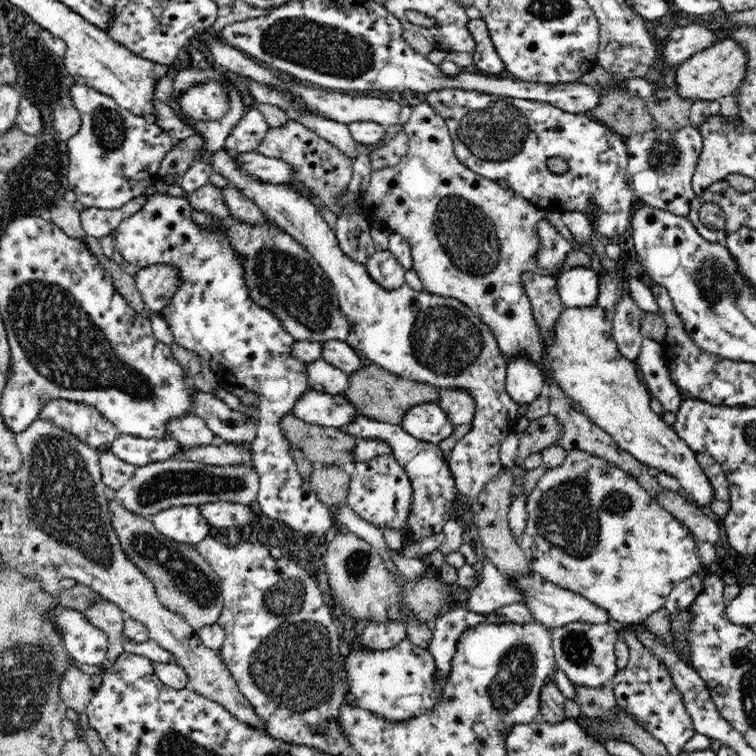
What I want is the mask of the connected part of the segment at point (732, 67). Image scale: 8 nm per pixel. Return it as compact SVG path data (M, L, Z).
M724 37L714 46L693 54L683 62L676 71L676 90L678 96L692 100L719 100L728 95L734 95L746 74L747 54L739 42L730 37Z

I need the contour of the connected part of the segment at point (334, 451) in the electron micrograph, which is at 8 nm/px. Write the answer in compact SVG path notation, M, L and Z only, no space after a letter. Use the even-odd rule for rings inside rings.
M292 414L285 415L280 426L291 448L302 451L312 464L318 467L336 464L345 469L353 467L357 439L342 429L310 424Z

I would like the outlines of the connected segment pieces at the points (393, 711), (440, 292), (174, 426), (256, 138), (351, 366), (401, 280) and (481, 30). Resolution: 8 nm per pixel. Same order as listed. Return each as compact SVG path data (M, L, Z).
M359 634L353 638L352 651L345 658L344 675L346 678L347 695L354 697L354 705L368 710L386 721L405 721L429 711L439 701L439 692L444 678L437 678L435 660L428 649L415 646L408 639L386 651L368 651L360 647Z
M423 98L412 107L411 117L402 127L408 135L408 152L394 168L371 172L368 188L358 195L360 214L370 226L402 235L410 245L413 269L422 281L423 290L441 297L452 297L468 305L490 327L506 360L528 353L543 375L551 376L569 399L578 402L581 414L610 434L621 450L649 467L676 477L680 492L696 507L710 507L713 488L695 453L664 422L662 416L652 412L651 395L638 378L637 366L620 354L613 339L612 318L624 294L625 283L618 276L616 279L608 273L601 275L596 304L591 307L565 307L556 318L550 334L552 340L545 342L522 285L524 272L540 272L540 267L536 265L536 252L540 248L536 224L543 220L545 211L516 190L502 188L496 180L482 177L464 166L456 158L445 120Z
M189 415L182 419L170 420L166 427L171 437L184 447L224 444L224 441L216 438L210 431L206 421L198 416Z
M256 108L249 109L226 138L224 148L239 153L254 151L269 129L263 114Z
M327 340L322 341L321 345L321 358L348 375L367 365L363 357L346 341Z
M389 250L375 251L365 264L374 282L388 290L405 283L405 268Z
M481 18L470 20L468 31L472 33L476 43L473 52L473 64L476 65L478 70L483 70L492 76L498 76L500 72L505 70L505 64L493 45L487 25Z

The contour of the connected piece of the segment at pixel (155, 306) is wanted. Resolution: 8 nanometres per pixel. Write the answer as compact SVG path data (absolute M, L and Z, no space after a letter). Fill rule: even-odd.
M155 264L141 268L135 276L135 283L146 307L160 313L170 304L176 290L185 285L185 276L172 265Z

